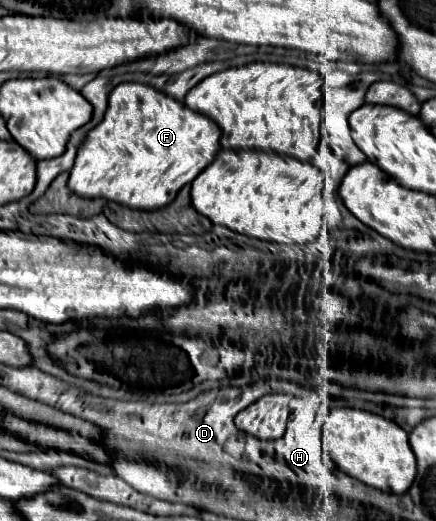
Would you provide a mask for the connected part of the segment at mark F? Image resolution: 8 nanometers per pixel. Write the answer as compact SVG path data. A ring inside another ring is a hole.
M121 83L109 95L109 107L103 121L87 133L81 149L77 151L75 165L69 175L69 189L85 199L103 197L125 205L129 209L153 211L169 205L177 193L191 183L207 165L211 165L221 149L221 129L209 117L193 113L187 105L171 99L169 95L141 83Z

